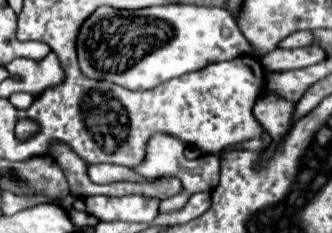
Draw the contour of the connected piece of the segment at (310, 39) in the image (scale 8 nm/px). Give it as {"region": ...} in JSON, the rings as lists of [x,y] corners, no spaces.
{"region":[[[296,31],[290,37],[286,37],[280,43],[280,47],[282,49],[296,49],[296,47],[310,47],[314,43],[316,43],[316,39],[314,39],[314,35],[310,31]]]}

